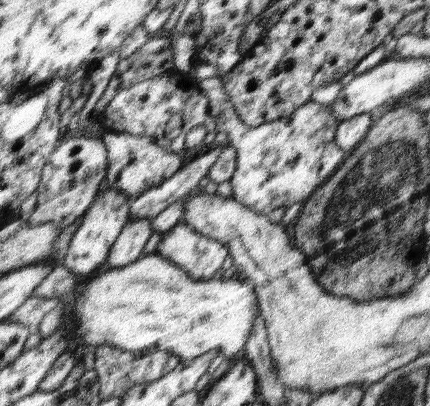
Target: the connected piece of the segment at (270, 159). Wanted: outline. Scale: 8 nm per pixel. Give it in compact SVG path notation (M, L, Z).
M218 76L197 81L198 88L208 96L210 115L216 122L216 131L226 131L228 142L237 153L236 169L229 179L233 199L259 214L269 214L277 207L289 208L298 202L305 202L312 196L345 160L347 153L336 145L335 133L339 122L333 114L331 104L324 105L310 100L301 105L292 115L270 121L256 128L244 125L236 115L233 105L225 94L223 80Z

